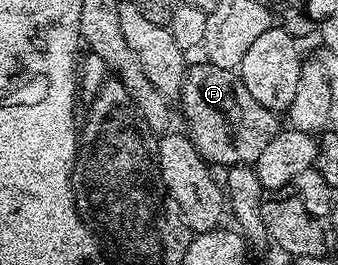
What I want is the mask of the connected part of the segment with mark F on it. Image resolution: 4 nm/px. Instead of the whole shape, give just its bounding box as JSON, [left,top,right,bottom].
[178,62,282,166]

